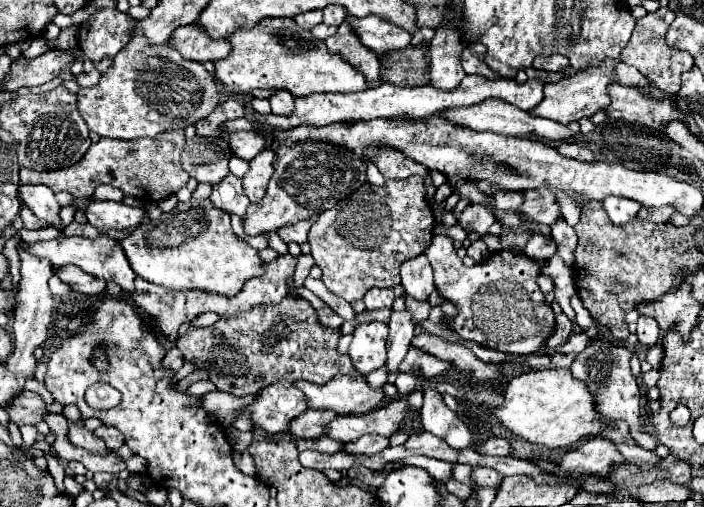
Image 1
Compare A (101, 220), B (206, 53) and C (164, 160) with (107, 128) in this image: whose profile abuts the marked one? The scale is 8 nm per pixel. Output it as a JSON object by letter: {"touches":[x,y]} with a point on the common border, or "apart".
{"A":"apart","B":{"touches":[183,55]},"C":{"touches":[140,137]}}

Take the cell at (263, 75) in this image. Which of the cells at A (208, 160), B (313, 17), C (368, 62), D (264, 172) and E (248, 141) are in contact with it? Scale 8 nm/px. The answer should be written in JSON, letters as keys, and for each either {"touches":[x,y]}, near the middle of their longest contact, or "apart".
{"A":"apart","B":{"touches":[300,26]},"C":{"touches":[346,62]},"D":"apart","E":"apart"}

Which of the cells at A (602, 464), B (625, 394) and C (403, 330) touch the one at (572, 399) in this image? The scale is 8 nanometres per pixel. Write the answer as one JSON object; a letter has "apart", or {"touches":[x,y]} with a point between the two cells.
{"A":{"touches":[580,441]},"B":{"touches":[590,394]},"C":"apart"}

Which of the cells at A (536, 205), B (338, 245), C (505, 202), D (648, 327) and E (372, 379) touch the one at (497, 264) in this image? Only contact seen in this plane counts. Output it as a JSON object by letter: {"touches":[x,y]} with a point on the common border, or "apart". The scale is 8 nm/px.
{"A":"apart","B":{"touches":[429,244]},"C":"apart","D":"apart","E":"apart"}

